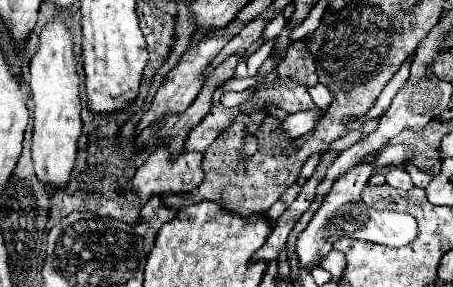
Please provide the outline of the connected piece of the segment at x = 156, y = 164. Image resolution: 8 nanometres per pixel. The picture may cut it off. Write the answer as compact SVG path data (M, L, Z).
M161 147L151 153L151 157L137 169L133 177L133 189L143 207L153 195L167 193L187 193L199 187L203 179L201 153L181 153L175 161L169 161L169 153Z

